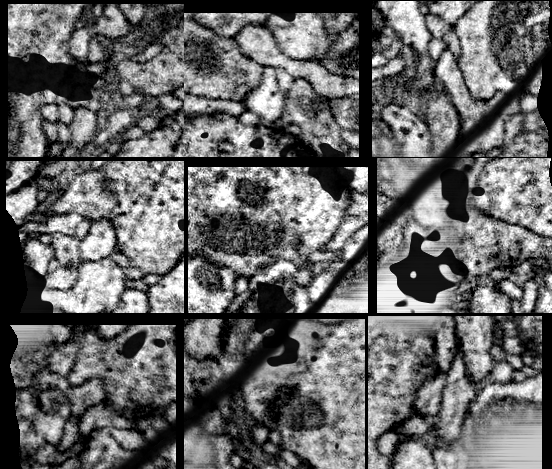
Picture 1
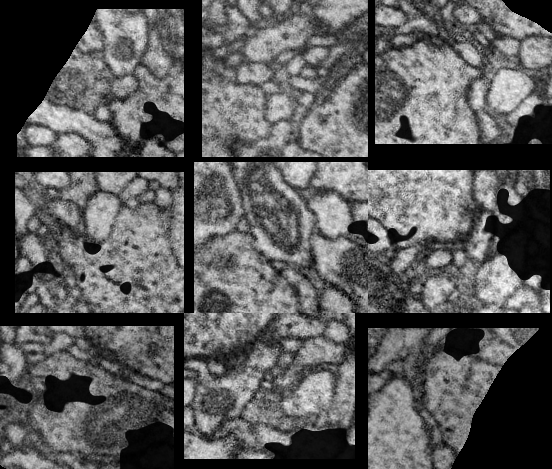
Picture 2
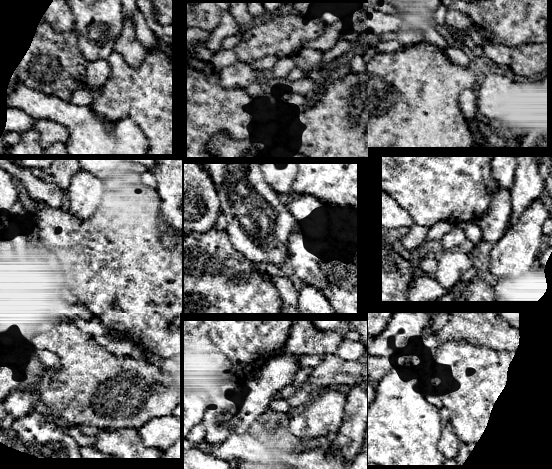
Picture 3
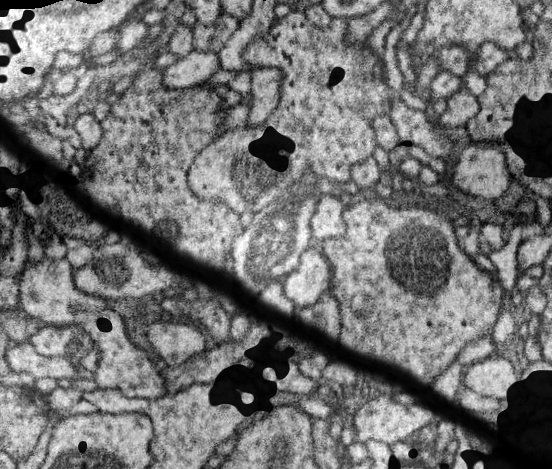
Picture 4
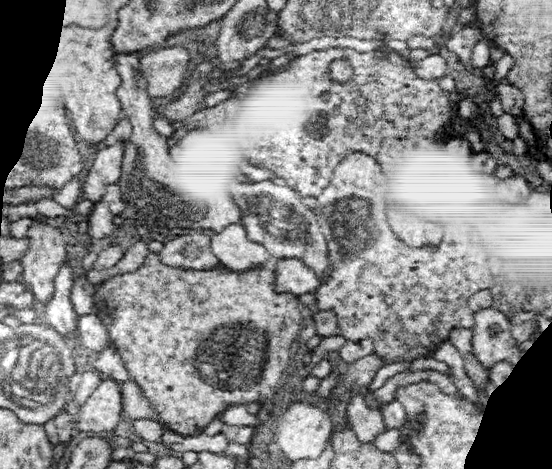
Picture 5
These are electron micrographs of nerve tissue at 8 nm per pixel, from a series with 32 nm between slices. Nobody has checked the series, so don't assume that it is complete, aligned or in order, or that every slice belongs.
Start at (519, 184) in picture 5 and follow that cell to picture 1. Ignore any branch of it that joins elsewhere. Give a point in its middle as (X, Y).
(38, 256)

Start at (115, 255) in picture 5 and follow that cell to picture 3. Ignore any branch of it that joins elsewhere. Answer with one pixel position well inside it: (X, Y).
(452, 239)

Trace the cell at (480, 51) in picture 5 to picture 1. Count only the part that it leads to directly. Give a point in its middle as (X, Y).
(84, 129)

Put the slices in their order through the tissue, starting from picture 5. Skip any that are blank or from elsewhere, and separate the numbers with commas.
5, 4, 2, 3, 1

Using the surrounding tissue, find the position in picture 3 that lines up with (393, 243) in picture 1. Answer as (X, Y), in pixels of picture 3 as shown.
(396, 276)

